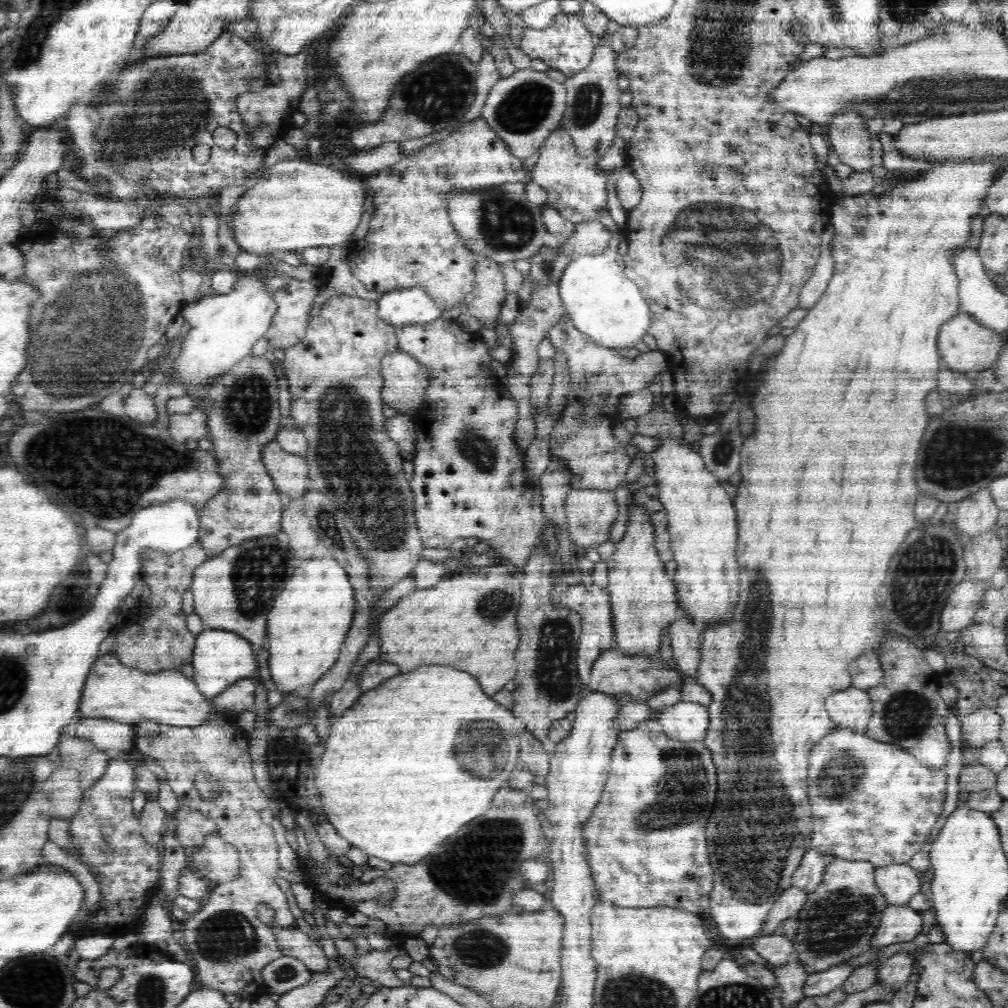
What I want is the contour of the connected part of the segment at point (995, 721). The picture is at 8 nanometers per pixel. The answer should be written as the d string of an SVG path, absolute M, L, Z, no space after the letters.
M986 707L972 714L962 716L961 736L963 753L970 747L970 751L980 752L987 742L997 739L1000 732L1002 717L996 713L994 707Z

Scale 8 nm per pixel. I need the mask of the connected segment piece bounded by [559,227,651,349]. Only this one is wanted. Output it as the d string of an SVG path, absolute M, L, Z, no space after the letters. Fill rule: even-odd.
M623 230L612 232L608 248L600 254L578 255L572 258L560 278L559 293L565 316L573 327L598 345L619 349L641 346L641 338L651 326L651 309L640 287L625 273L625 262L618 254L619 238Z

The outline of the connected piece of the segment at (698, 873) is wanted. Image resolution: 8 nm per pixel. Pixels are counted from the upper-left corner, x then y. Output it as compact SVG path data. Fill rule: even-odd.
M656 717L643 720L634 730L621 731L611 754L612 770L604 798L586 826L588 862L596 882L598 902L618 906L668 906L702 912L710 906L712 866L706 852L704 826L716 802L716 765L704 741L682 742L664 733Z

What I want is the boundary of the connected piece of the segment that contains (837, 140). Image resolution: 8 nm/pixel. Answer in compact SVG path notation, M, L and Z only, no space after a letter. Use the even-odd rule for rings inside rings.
M843 109L837 113L828 126L828 145L840 158L842 164L850 166L854 171L870 170L874 166L871 159L872 144L870 143L870 132L865 123L868 120L862 119L860 115L854 111L846 111Z

